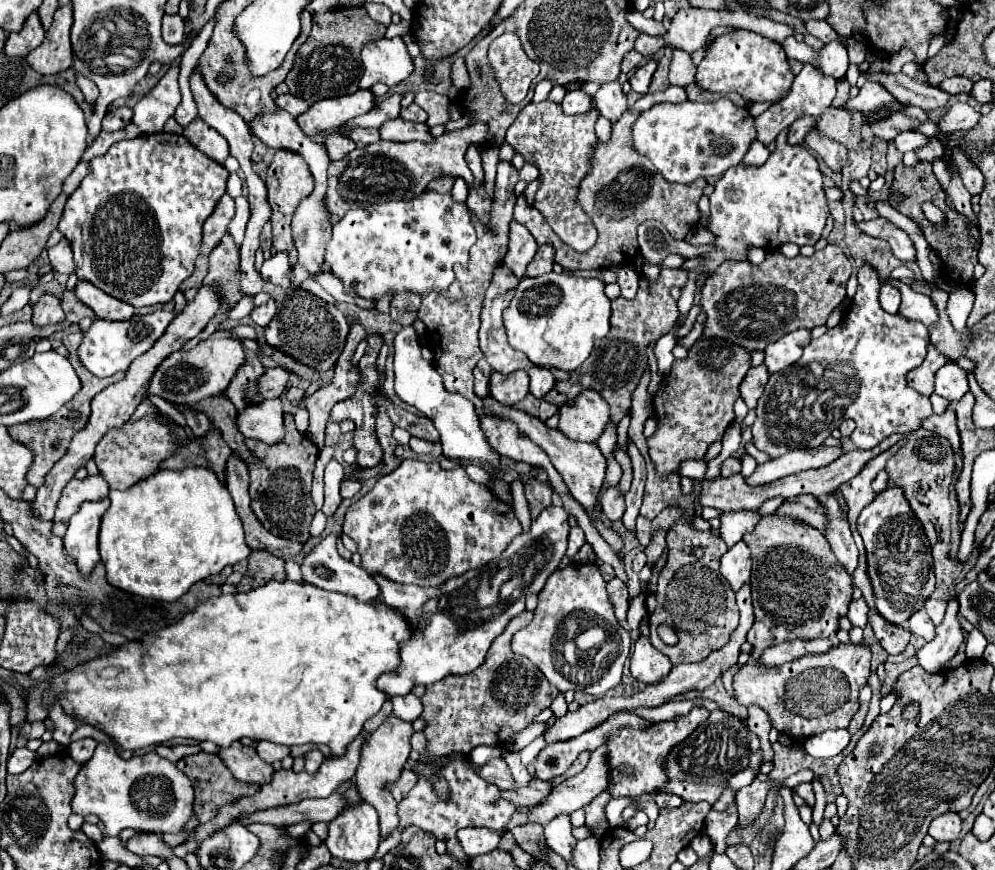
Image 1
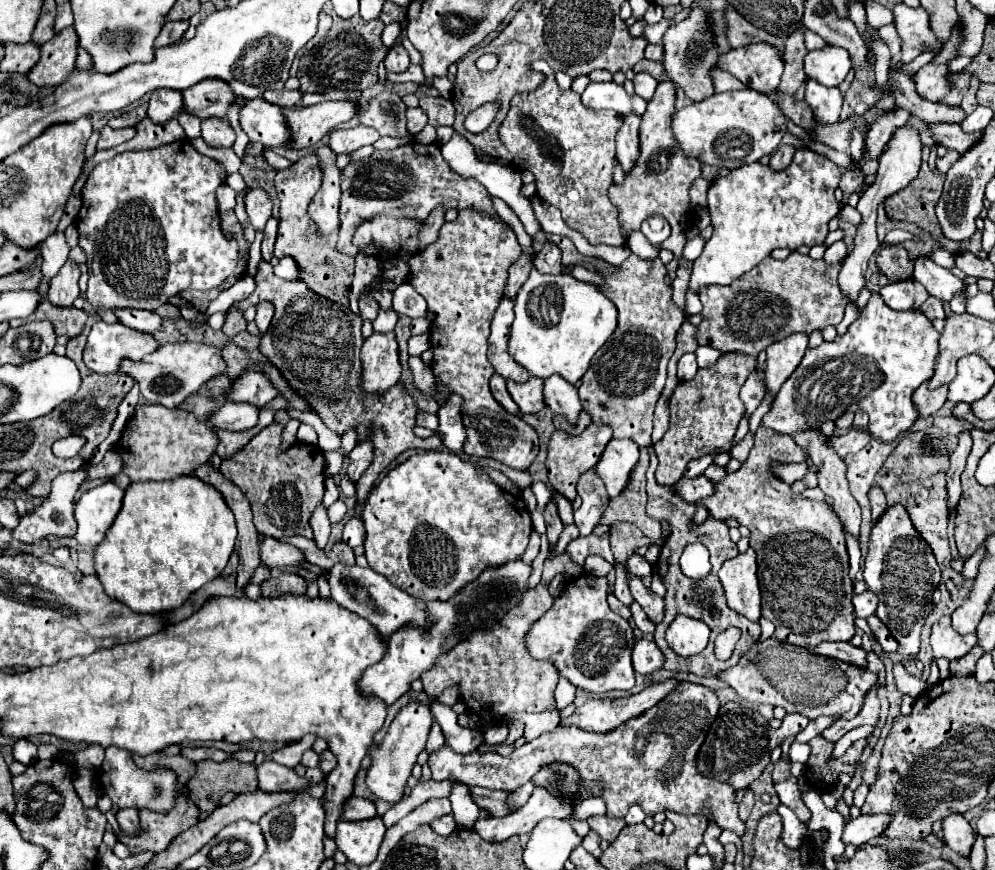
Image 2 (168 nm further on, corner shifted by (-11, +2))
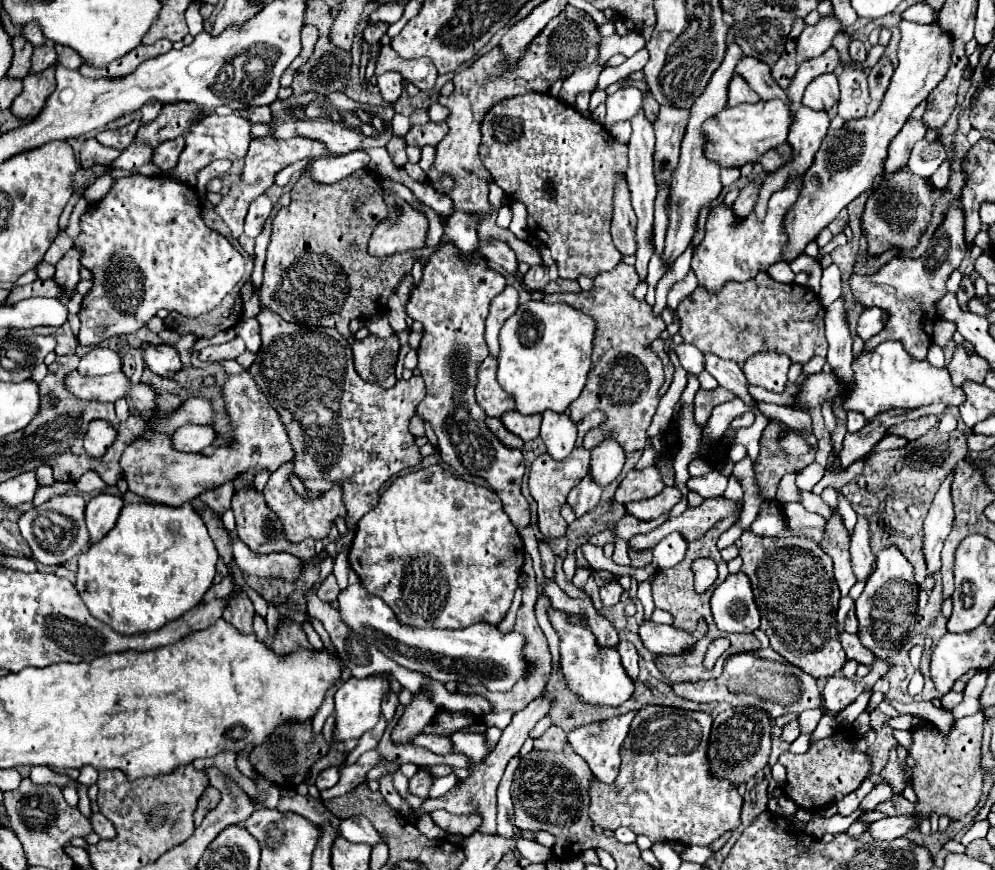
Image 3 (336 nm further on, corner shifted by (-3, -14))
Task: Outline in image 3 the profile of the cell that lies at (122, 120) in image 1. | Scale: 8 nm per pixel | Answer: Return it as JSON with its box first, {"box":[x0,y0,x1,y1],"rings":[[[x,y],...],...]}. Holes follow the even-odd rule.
{"box":[96,120,140,150],"rings":[[[132,120],[128,126],[124,128],[118,128],[118,130],[104,130],[104,132],[98,132],[96,140],[104,146],[112,146],[112,148],[118,148],[118,150],[124,150],[128,148],[134,138],[136,138],[136,132],[140,128],[140,120]]]}

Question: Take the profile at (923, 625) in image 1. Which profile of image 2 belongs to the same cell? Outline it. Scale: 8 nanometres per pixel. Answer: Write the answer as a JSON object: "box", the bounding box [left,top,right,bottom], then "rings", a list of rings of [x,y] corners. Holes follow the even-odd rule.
{"box":[932,616,978,660],"rings":[[[942,616],[934,626],[932,626],[932,650],[936,658],[948,658],[948,660],[956,660],[966,656],[976,644],[978,644],[978,636],[976,634],[968,634],[968,636],[960,636],[952,624],[950,624],[950,616]]]}

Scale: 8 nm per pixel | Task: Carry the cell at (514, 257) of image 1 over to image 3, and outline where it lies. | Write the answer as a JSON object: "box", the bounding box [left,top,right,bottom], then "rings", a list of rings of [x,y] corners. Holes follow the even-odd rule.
{"box":[486,286,518,356],"rings":[[[506,286],[502,294],[498,294],[490,304],[490,314],[486,318],[486,342],[492,356],[498,356],[498,332],[502,324],[512,316],[518,308],[518,290],[514,286]]]}

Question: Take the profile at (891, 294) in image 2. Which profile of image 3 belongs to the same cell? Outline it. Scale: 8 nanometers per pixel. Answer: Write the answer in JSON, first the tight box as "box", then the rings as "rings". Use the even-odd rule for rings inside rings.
{"box":[858,308,888,340],"rings":[[[866,308],[858,320],[858,334],[864,338],[864,340],[870,340],[872,336],[876,336],[880,332],[880,328],[886,326],[888,322],[888,312],[882,310],[882,308]]]}

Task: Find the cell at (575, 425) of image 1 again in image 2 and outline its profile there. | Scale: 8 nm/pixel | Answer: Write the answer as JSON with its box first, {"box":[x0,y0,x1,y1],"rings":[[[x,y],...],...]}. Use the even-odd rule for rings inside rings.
{"box":[546,422,612,502],"rings":[[[594,422],[580,436],[568,436],[568,434],[556,430],[548,440],[548,456],[546,456],[548,484],[552,486],[552,490],[556,490],[558,494],[562,494],[570,502],[574,502],[576,482],[578,482],[580,474],[596,466],[596,462],[600,460],[600,454],[606,448],[610,438],[612,438],[612,430],[604,424],[594,424]]]}

